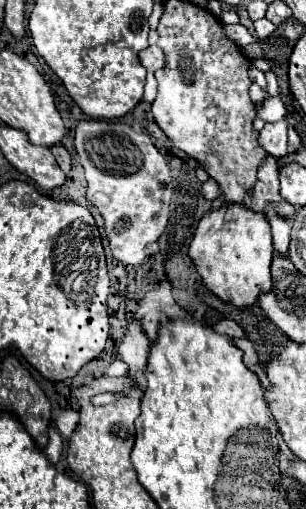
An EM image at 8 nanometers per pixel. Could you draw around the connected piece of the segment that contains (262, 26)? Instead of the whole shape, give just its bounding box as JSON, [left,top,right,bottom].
[254,19,276,39]

